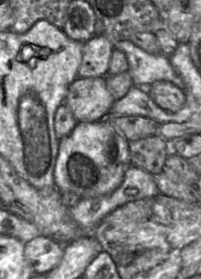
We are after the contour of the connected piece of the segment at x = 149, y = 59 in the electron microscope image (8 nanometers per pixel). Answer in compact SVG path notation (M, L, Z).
M129 40L114 42L114 48L126 55L135 86L148 88L156 81L168 81L185 90L184 81L166 55L150 54Z

